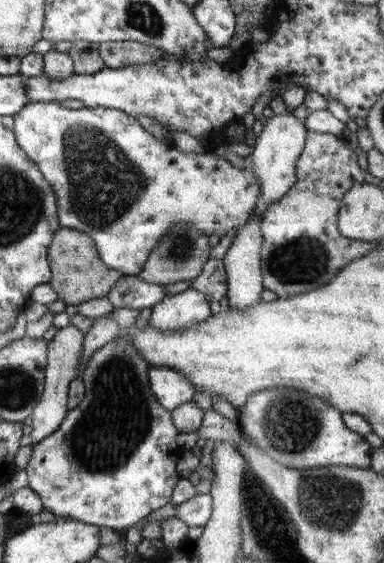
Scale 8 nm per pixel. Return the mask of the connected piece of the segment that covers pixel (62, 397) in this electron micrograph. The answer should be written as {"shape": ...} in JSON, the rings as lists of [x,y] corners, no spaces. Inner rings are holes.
{"shape":[[[73,324],[66,327],[56,329],[56,333],[51,341],[47,344],[47,366],[45,369],[45,386],[38,402],[38,405],[32,410],[30,415],[33,439],[32,447],[44,437],[48,437],[57,427],[64,421],[67,414],[67,399],[69,394],[69,383],[77,377],[79,373],[79,363],[84,351],[83,333]]]}

